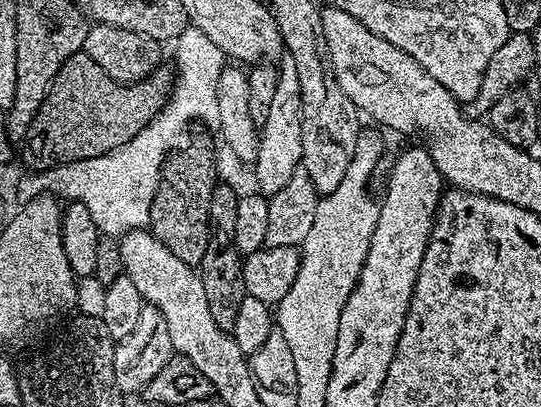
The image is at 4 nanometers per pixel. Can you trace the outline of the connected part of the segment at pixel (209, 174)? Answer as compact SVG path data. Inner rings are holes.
M191 145L187 153L175 151L160 171L156 195L153 197L149 231L181 259L181 263L197 267L205 255L209 240L209 203L217 184L215 161L203 145Z

